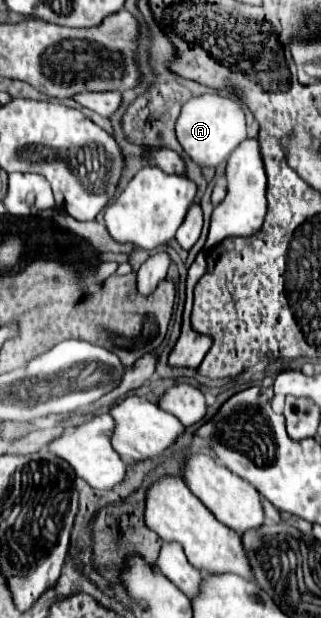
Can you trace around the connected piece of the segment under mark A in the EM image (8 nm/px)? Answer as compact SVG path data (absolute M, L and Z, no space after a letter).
M206 93L200 97L192 97L184 107L176 121L176 137L188 157L200 167L218 167L224 163L230 153L248 139L244 113L236 101L236 97L222 97L218 93Z

